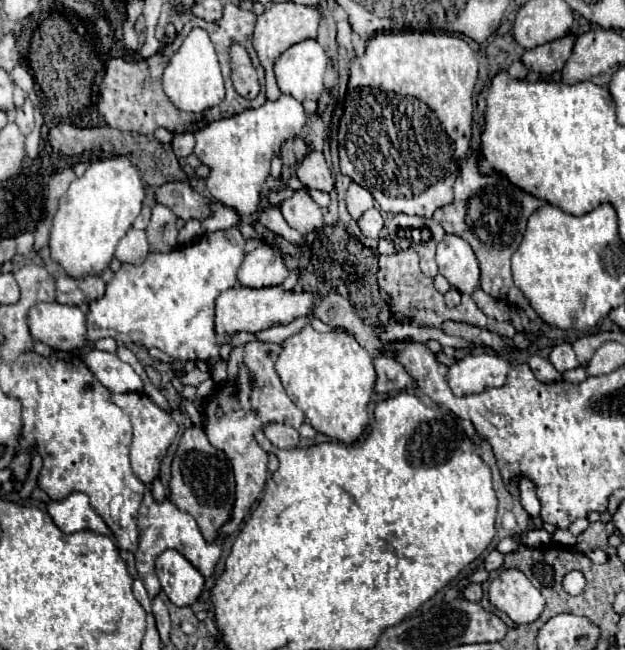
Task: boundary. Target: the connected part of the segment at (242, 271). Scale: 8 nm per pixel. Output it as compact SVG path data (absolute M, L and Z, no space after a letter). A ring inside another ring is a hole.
M263 243L261 247L253 249L245 257L245 261L239 267L237 281L243 287L261 289L261 287L281 285L287 275L289 275L289 271L287 271L281 255L273 247Z

